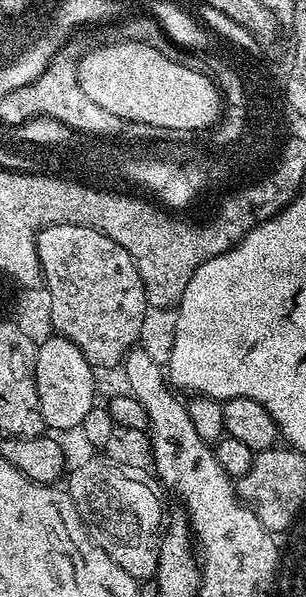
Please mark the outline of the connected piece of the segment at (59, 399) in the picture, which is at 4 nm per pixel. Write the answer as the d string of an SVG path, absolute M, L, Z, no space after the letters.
M51 334L47 341L38 345L36 354L38 377L37 398L40 399L41 418L46 427L75 428L82 425L85 414L96 407L95 368L85 358L85 354L72 340L58 334Z

